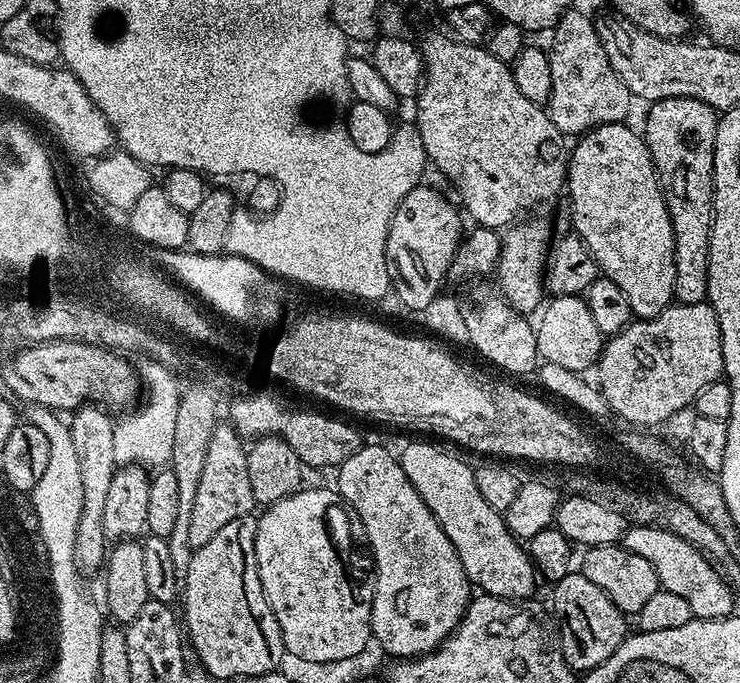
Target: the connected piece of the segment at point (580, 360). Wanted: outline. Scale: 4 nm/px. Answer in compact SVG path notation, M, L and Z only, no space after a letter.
M564 295L553 297L549 302L551 302L548 306L547 304L543 307L541 311L542 318L540 320L540 324L537 323L536 326L536 350L537 355L548 364L556 365L562 367L564 370L570 370L571 372L585 373L586 369L588 369L591 365L592 367L599 361L599 355L603 351L604 345L604 337L601 332L598 330L598 326L595 325L595 321L591 317L590 308L588 306L587 301L581 296L574 295Z

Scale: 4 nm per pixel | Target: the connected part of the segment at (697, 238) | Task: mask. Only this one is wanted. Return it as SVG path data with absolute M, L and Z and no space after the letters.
M666 98L649 103L648 117L644 120L642 137L649 148L653 166L656 168L660 188L664 194L666 210L669 212L670 222L673 226L674 236L674 297L681 304L703 304L708 295L708 251L712 237L712 199L714 198L714 142L716 141L716 125L718 123L717 109L711 108L706 102L698 102L698 98Z

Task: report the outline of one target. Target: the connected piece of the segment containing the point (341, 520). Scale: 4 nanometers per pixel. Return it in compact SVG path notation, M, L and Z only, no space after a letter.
M301 487L293 496L267 505L261 511L264 513L259 513L254 542L258 578L262 582L266 602L274 618L278 618L285 652L311 662L334 662L335 659L354 658L373 635L372 601L368 598L359 600L356 597L356 588L352 585L351 574L348 573L352 560L344 556L348 552L348 543L352 540L352 524L348 521L349 513L341 507L339 491L331 487L308 487Z

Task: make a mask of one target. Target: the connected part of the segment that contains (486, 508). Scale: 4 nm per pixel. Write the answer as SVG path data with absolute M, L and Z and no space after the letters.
M408 444L398 459L406 478L414 490L430 506L434 518L446 530L446 538L454 542L462 570L466 570L469 585L480 587L481 593L503 600L524 602L536 588L538 573L525 545L513 536L503 515L494 511L478 494L478 482L474 482L474 468L459 460L452 452L443 452L436 444Z

